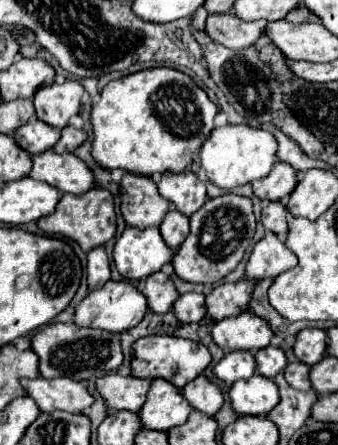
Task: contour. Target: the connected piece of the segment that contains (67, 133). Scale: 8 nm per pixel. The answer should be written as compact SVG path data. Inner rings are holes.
M65 126L65 128L61 130L61 138L59 138L59 142L53 146L53 150L55 150L57 154L73 152L75 148L79 148L79 146L85 142L85 138L87 138L87 134L85 134L83 130L77 130L77 128L73 128L73 126Z

